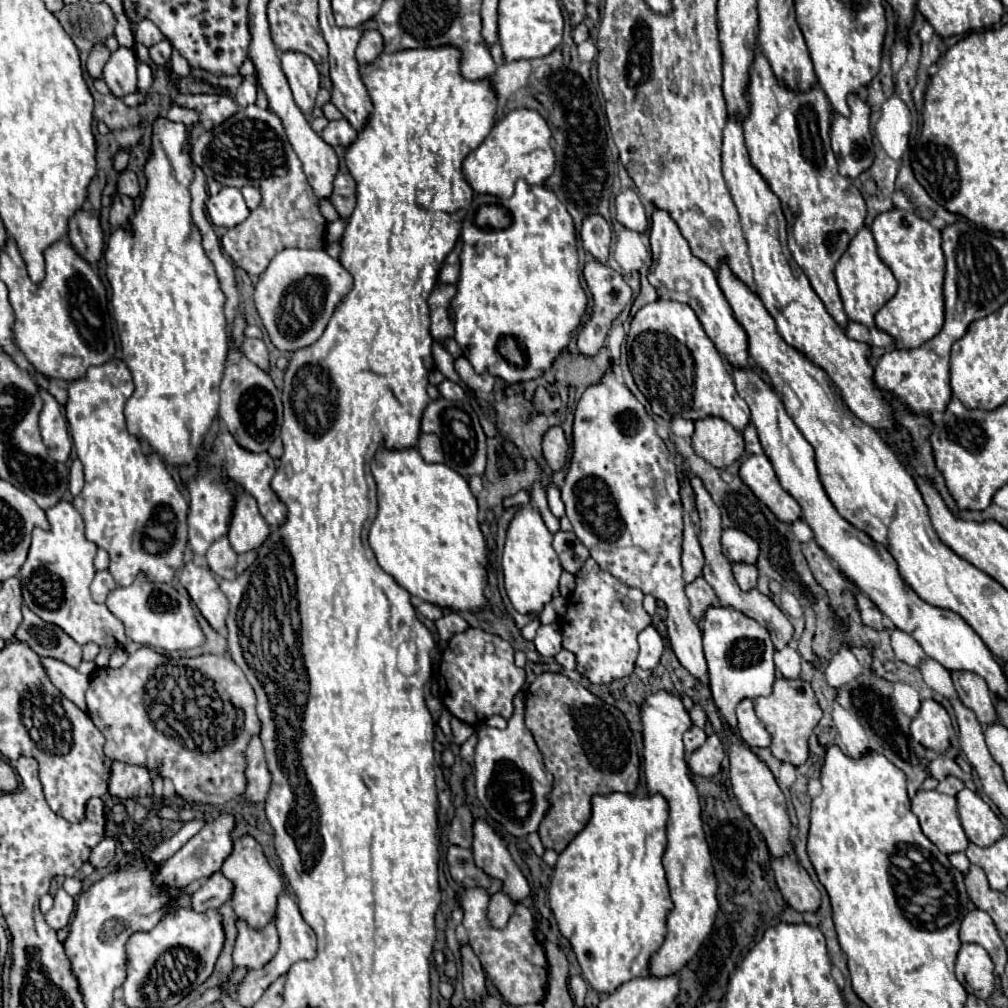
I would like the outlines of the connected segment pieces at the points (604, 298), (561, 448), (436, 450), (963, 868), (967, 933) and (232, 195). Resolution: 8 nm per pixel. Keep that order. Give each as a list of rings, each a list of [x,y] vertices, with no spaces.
[[[589,259],[585,263],[583,275],[585,275],[589,293],[593,297],[593,313],[591,313],[589,321],[583,325],[583,329],[577,335],[577,347],[579,347],[579,351],[583,355],[595,355],[603,347],[605,335],[607,335],[613,319],[623,311],[623,307],[631,299],[631,289],[629,289],[629,285],[623,281],[623,277],[617,271],[613,271],[609,265],[601,265],[601,263],[593,261],[593,259]]]
[[[551,427],[543,437],[543,457],[549,463],[551,471],[561,471],[569,453],[569,443],[561,427]]]
[[[423,433],[419,437],[419,447],[417,449],[427,463],[443,463],[443,449],[441,449],[439,437]]]
[[[953,853],[953,855],[949,855],[949,861],[951,861],[951,865],[953,865],[955,869],[959,869],[961,873],[967,873],[969,867],[971,867],[971,863],[967,861],[967,855],[965,855],[965,853]]]
[[[979,909],[969,911],[961,921],[959,939],[961,939],[961,943],[981,945],[995,963],[995,975],[1003,973],[1003,967],[1007,963],[1007,951],[1005,951],[1005,945],[999,937],[989,913],[979,911]]]
[[[223,187],[217,195],[211,195],[205,203],[209,219],[219,227],[235,227],[249,217],[249,209],[239,189]]]

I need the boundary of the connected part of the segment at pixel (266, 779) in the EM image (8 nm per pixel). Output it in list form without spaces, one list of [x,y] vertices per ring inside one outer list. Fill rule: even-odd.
[[[255,735],[249,741],[245,757],[247,757],[247,769],[245,769],[247,791],[245,791],[245,797],[249,801],[257,803],[257,801],[265,799],[269,785],[271,785],[271,775],[269,775],[267,765],[265,765],[265,755],[263,755],[263,745],[261,745],[259,735]]]

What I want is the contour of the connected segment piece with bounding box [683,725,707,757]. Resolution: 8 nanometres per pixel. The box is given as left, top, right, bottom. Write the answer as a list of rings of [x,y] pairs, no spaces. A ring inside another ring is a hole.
[[[693,725],[693,727],[691,727],[687,733],[685,733],[685,737],[683,737],[683,741],[685,741],[685,751],[687,751],[687,757],[689,757],[689,755],[691,755],[695,749],[699,749],[699,747],[705,743],[705,739],[707,739],[705,731]]]

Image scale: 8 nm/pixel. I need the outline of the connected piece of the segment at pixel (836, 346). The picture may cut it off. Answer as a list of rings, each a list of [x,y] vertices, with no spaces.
[[[733,117],[727,119],[727,125],[723,129],[721,161],[723,161],[723,177],[739,211],[743,235],[749,245],[749,259],[755,273],[757,293],[767,311],[771,313],[771,317],[775,319],[779,335],[791,347],[801,351],[809,361],[819,365],[833,379],[847,407],[861,421],[875,427],[889,445],[893,445],[893,439],[907,439],[905,431],[889,433],[889,427],[893,427],[891,409],[885,401],[885,393],[873,387],[871,347],[845,335],[845,331],[827,313],[817,293],[811,289],[811,283],[803,273],[803,269],[795,265],[795,259],[791,257],[787,247],[787,221],[783,215],[781,201],[771,191],[769,183],[761,177],[761,173],[751,165],[743,141],[741,123]]]

